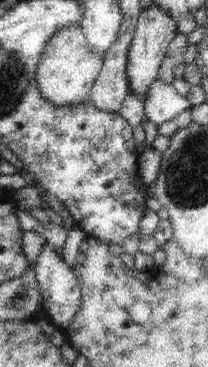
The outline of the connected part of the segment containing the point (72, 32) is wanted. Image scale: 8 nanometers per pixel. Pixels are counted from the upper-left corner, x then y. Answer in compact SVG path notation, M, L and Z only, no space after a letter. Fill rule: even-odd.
M81 24L64 27L48 40L36 69L36 81L42 97L56 107L78 105L90 99L90 91L104 63L104 53L94 53Z

